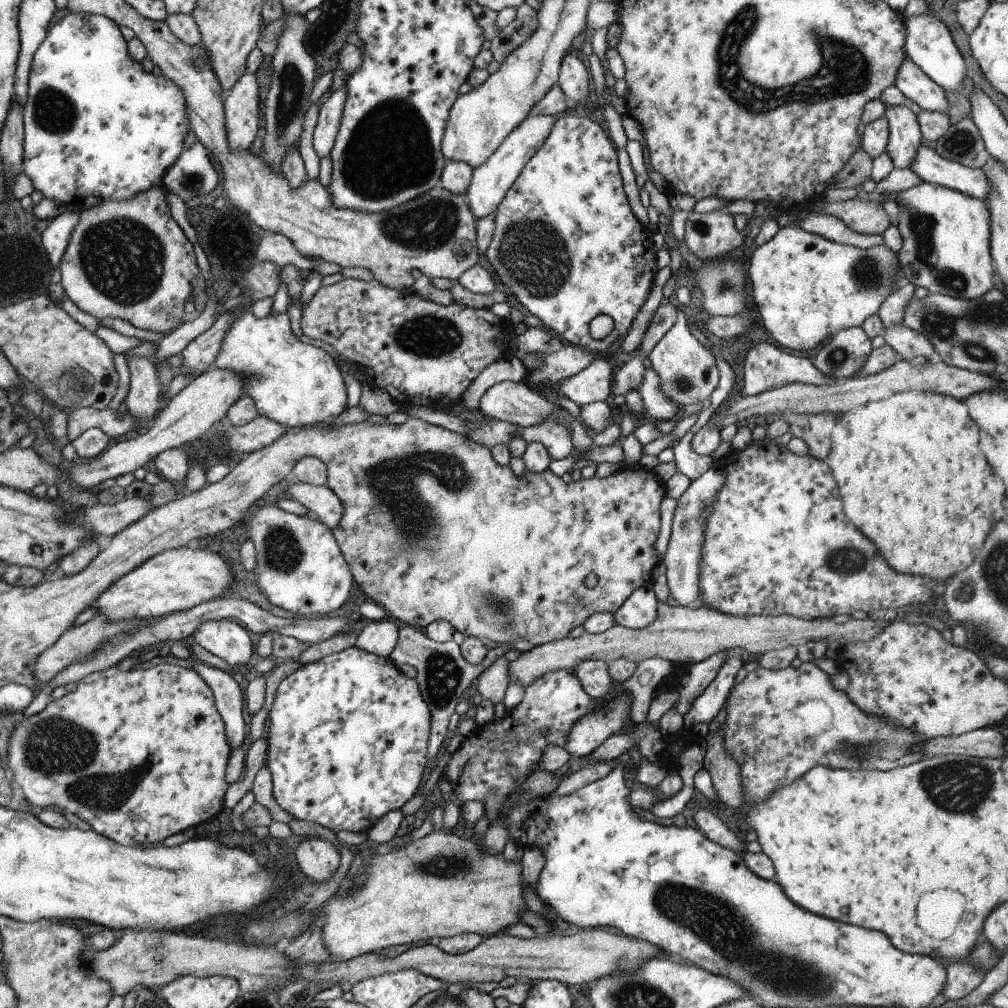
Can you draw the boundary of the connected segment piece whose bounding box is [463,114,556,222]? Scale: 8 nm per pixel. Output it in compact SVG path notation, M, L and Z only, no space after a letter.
M536 114L536 116L526 118L504 138L504 142L498 146L498 150L482 166L472 168L472 180L470 180L468 192L466 192L463 199L468 204L468 208L470 208L476 222L496 211L496 208L502 202L502 198L506 196L506 192L514 184L514 180L520 176L522 168L528 164L530 156L534 156L538 152L538 148L546 140L546 136L552 132L554 122L556 122L554 116L544 116L544 114Z

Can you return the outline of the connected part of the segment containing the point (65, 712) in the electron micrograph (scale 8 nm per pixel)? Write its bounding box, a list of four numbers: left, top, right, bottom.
[6,663,231,846]

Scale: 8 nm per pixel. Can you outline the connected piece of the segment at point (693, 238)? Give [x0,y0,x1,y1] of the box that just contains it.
[685,209,750,260]

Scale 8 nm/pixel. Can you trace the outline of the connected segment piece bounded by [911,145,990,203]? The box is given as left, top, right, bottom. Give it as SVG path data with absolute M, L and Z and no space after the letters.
M920 146L912 162L912 172L923 181L958 190L986 203L990 180L983 168L969 168L942 158L934 148Z

